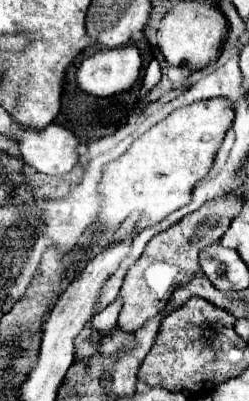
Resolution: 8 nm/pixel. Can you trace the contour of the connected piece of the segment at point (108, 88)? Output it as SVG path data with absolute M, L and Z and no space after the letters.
M135 46L101 50L83 60L77 72L81 90L93 96L113 96L129 90L141 70L141 56Z

